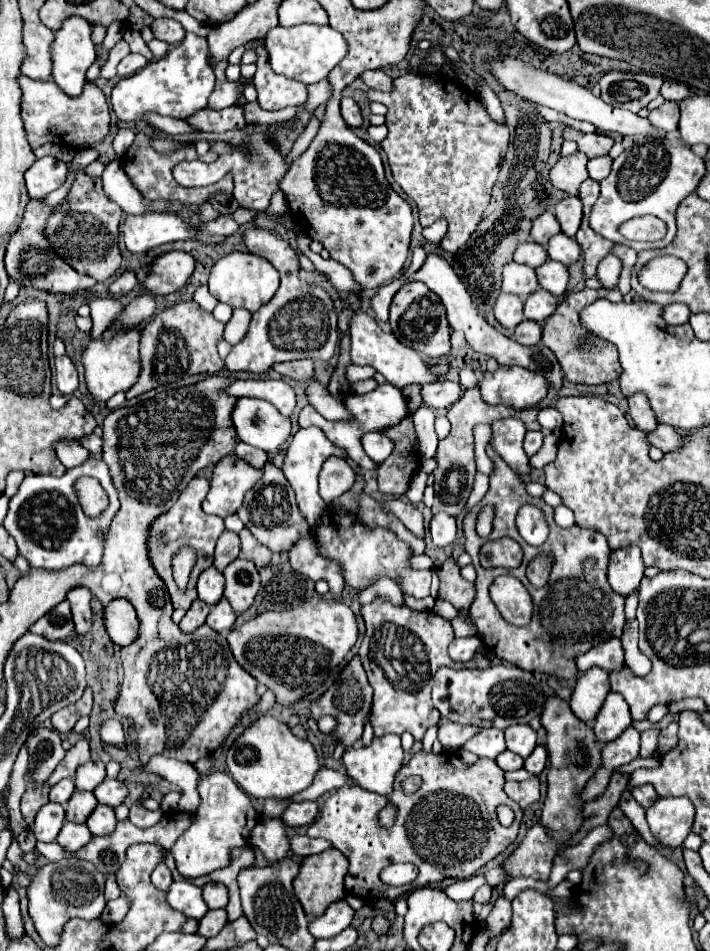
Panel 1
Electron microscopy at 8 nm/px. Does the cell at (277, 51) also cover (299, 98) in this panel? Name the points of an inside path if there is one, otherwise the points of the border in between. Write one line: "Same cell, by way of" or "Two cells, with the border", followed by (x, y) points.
Two cells, with the border (264, 39), (272, 70), (276, 74), (281, 74), (286, 78), (291, 78), (307, 85)

